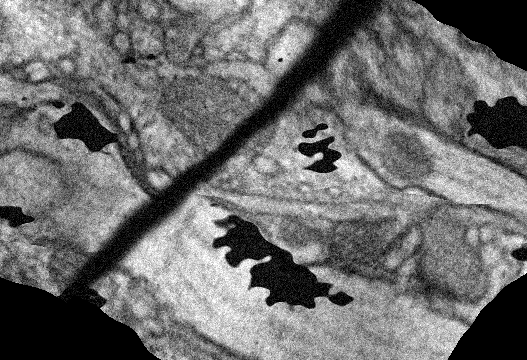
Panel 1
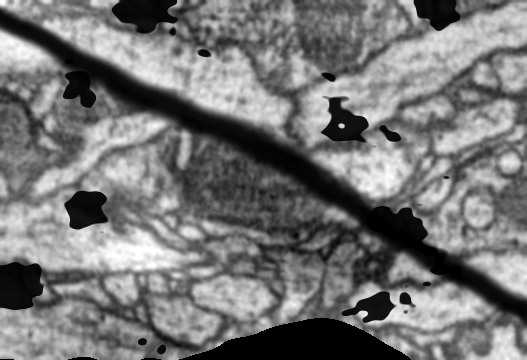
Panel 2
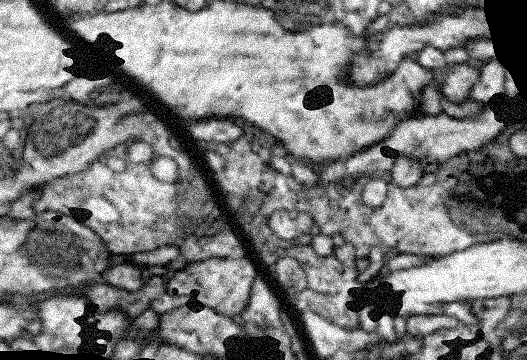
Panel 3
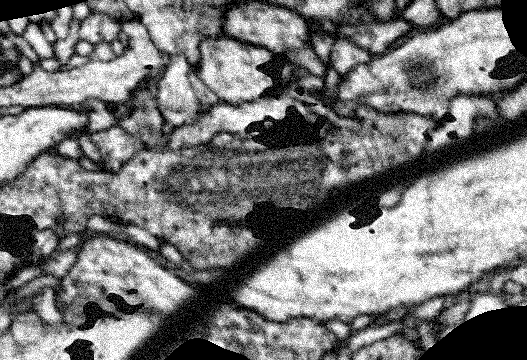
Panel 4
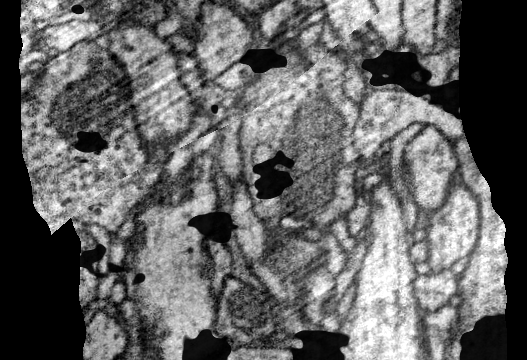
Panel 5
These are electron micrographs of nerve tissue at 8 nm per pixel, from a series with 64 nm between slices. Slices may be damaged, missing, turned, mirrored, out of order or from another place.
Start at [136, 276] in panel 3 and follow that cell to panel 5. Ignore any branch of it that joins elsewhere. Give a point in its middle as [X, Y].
[432, 290]

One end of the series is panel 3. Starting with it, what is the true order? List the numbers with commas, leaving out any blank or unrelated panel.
3, 1, 4, 2, 5

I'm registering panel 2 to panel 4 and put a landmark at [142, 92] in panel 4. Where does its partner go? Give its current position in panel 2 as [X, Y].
[336, 284]

